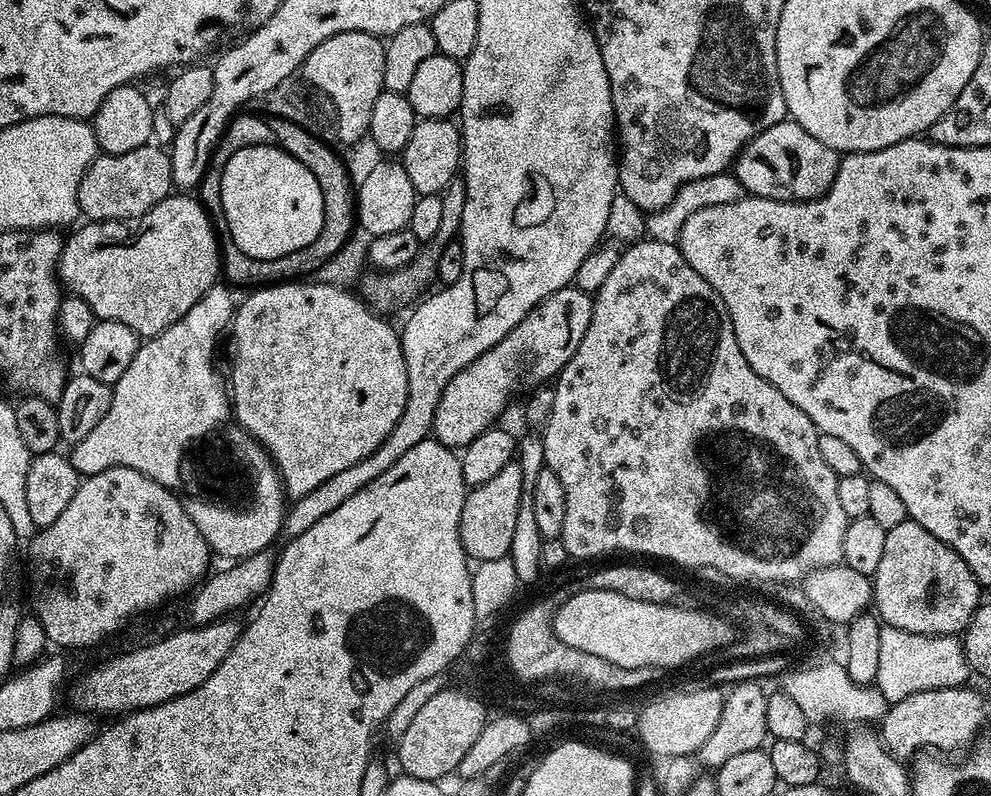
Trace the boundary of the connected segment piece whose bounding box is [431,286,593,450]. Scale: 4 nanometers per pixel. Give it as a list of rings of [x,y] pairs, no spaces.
[[[575,286],[550,294],[533,312],[526,314],[498,346],[490,346],[486,354],[454,374],[434,410],[431,435],[436,441],[447,448],[462,450],[499,421],[496,419],[523,384],[528,390],[535,390],[559,376],[566,362],[574,358],[574,350],[578,350],[578,342],[582,342],[586,326],[590,326],[592,301],[589,293]]]

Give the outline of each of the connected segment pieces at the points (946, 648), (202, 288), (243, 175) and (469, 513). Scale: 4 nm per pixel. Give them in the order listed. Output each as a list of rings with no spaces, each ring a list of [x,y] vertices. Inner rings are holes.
[[[887,626],[880,629],[878,642],[878,674],[874,687],[889,705],[902,702],[910,694],[922,690],[959,688],[969,683],[970,669],[963,643],[956,636],[927,636]]]
[[[173,194],[167,196],[162,202],[158,202],[158,206],[154,206],[146,215],[135,221],[135,223],[129,227],[132,228],[129,232],[124,229],[127,228],[124,226],[109,227],[112,229],[108,232],[108,241],[106,241],[105,244],[104,228],[105,225],[100,222],[84,222],[84,225],[82,225],[72,237],[69,235],[67,239],[65,239],[64,249],[60,255],[58,279],[61,285],[63,285],[71,295],[82,298],[82,302],[86,302],[86,306],[90,306],[90,310],[95,314],[97,320],[122,322],[122,326],[130,326],[130,330],[134,330],[137,336],[141,338],[151,338],[162,334],[171,324],[178,322],[178,318],[182,318],[182,314],[186,314],[186,310],[190,310],[190,306],[194,306],[194,302],[198,302],[198,298],[202,298],[202,294],[206,294],[206,290],[210,290],[213,284],[217,283],[218,277],[221,275],[220,246],[214,227],[214,220],[210,215],[209,209],[205,208],[195,195]]]
[[[275,142],[246,146],[238,150],[220,170],[220,197],[226,226],[230,226],[230,238],[238,245],[238,250],[250,258],[273,260],[283,256],[293,256],[298,250],[310,246],[322,230],[324,207],[322,190],[314,174],[298,158],[292,157]]]
[[[513,462],[502,466],[499,474],[494,474],[490,482],[482,482],[482,486],[471,489],[465,495],[460,519],[460,541],[464,547],[464,554],[469,561],[481,562],[488,559],[502,559],[507,557],[510,541],[514,539],[514,525],[518,519],[518,506],[522,500],[522,470],[519,463]]]

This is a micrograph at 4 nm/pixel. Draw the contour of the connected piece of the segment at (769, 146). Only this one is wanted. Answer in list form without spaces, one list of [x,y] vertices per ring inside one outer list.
[[[786,118],[754,137],[734,161],[734,175],[745,193],[771,200],[816,200],[830,190],[842,163],[841,153]]]

